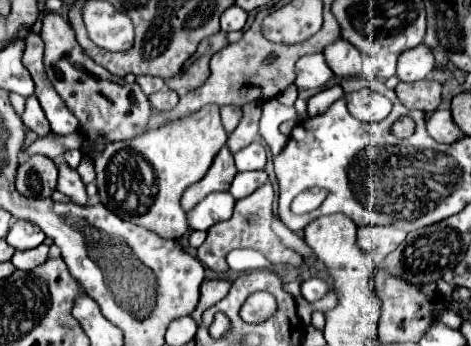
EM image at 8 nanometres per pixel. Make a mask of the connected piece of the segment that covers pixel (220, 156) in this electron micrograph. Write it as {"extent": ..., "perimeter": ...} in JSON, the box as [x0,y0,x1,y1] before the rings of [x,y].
{"extent":[181,147,237,211],"perimeter":[[[221,147],[221,151],[217,153],[217,157],[213,159],[207,175],[193,183],[185,195],[181,197],[181,205],[185,211],[193,209],[205,195],[213,193],[213,191],[227,191],[233,177],[237,175],[237,167],[235,167],[235,161],[233,161],[233,155],[227,147]]]}

